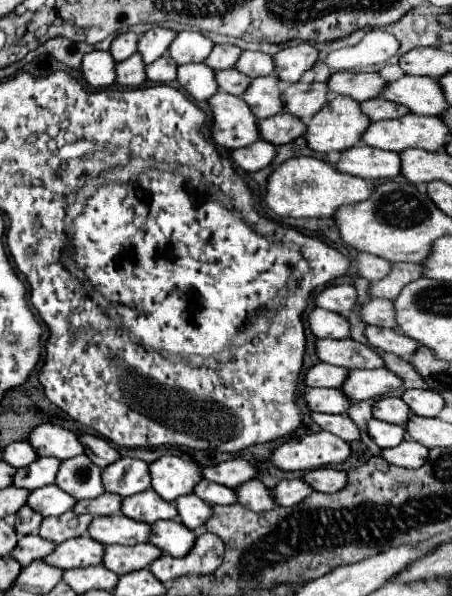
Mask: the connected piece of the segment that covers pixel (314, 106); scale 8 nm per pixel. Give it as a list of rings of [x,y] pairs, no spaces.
[[[292,83],[282,93],[284,111],[308,121],[328,103],[328,87],[324,83]]]

